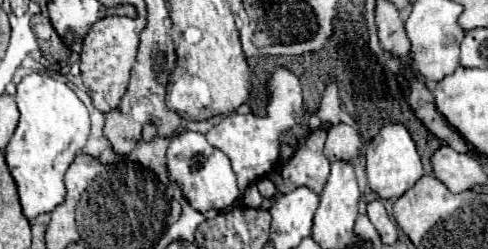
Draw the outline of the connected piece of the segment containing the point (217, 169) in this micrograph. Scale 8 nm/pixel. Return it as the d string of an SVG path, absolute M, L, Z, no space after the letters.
M183 131L175 135L167 149L167 167L169 177L179 185L189 205L199 213L205 213L209 209L227 209L241 197L235 173L231 169L231 161L223 151L211 147L203 133Z

